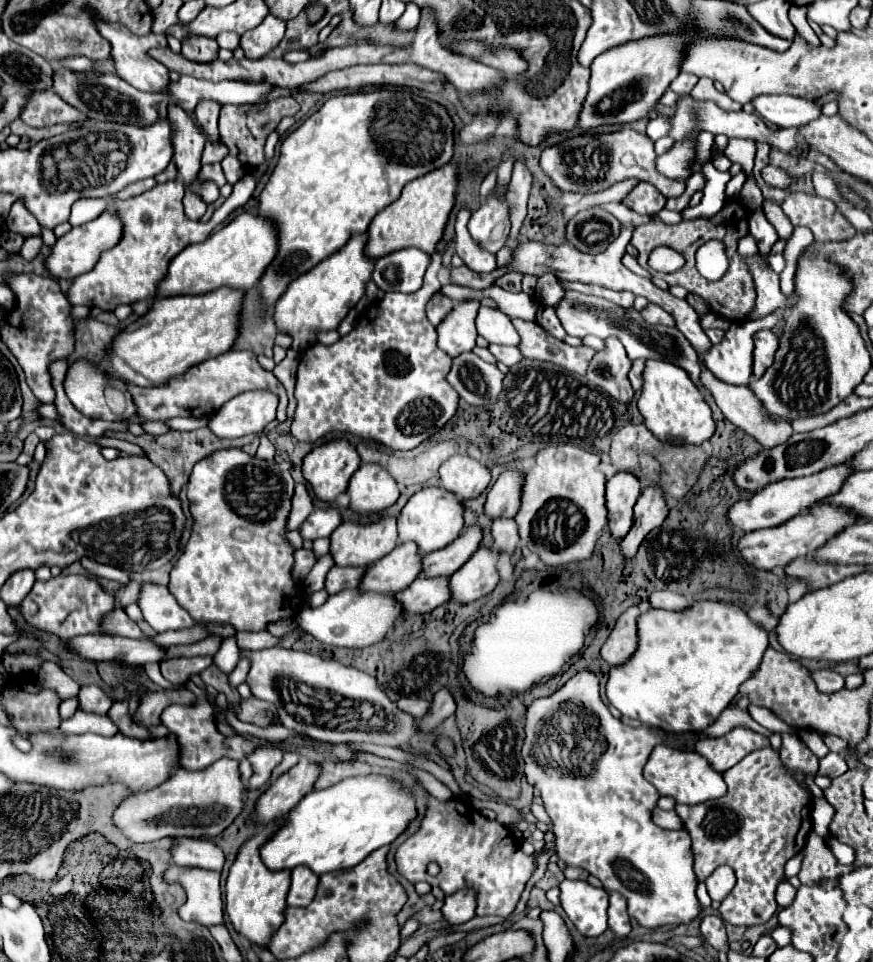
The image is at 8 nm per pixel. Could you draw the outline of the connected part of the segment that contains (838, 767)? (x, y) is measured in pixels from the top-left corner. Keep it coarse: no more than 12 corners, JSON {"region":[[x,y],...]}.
{"region":[[839,753],[819,759],[819,775],[835,779],[847,771]]}

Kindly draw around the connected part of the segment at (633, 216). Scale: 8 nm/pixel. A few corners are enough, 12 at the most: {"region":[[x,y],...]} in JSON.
{"region":[[610,202],[595,207],[613,214],[622,224],[633,229],[650,221],[622,203]]}

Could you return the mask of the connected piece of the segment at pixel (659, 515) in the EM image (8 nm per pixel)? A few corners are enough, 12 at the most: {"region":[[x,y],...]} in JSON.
{"region":[[659,485],[645,487],[635,503],[633,527],[621,551],[633,555],[669,509]]}

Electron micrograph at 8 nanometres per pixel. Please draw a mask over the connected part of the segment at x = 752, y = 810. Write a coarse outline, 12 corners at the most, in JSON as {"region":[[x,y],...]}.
{"region":[[763,747],[723,773],[727,795],[675,809],[695,873],[735,887],[751,927],[777,911],[783,867],[811,831],[811,793]]}

